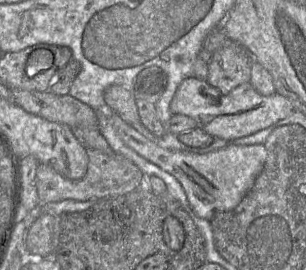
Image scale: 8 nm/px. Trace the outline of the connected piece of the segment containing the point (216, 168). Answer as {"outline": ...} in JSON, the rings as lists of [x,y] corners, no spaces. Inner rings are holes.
{"outline":[[[110,113],[110,119],[114,130],[128,147],[173,175],[180,182],[194,212],[208,221],[219,213],[231,211],[237,207],[253,187],[267,158],[267,151],[263,144],[231,144],[205,154],[165,149],[140,134],[116,113]]]}

